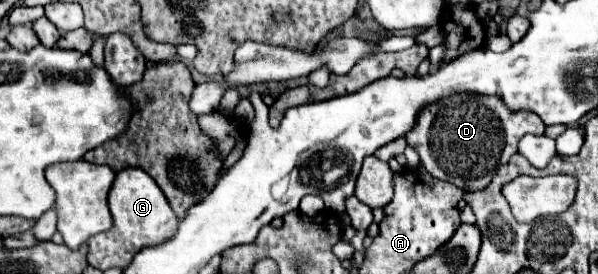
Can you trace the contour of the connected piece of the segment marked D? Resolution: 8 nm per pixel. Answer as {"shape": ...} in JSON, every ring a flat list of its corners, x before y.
{"shape":[[454,95,426,107,418,115,416,127,406,135,406,141,416,153,424,169,442,181,458,185,462,191,484,189,496,169,518,153,518,141,526,135,544,135,546,125,534,113,510,111,500,97,488,95]]}

